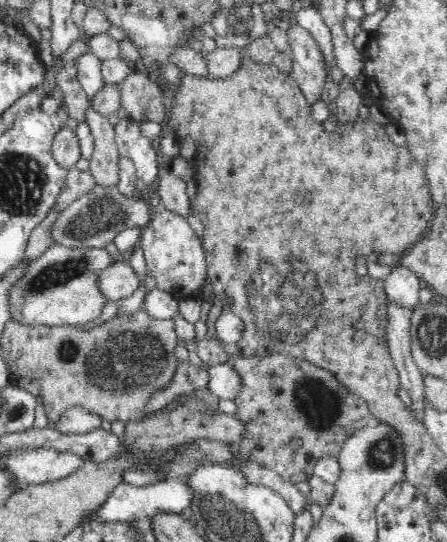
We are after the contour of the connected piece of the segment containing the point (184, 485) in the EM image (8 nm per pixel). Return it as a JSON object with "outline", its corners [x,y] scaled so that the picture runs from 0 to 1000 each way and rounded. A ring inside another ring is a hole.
{"outline":[[[367,884],[342,895],[306,899],[273,886],[253,900],[233,935],[219,946],[201,950],[197,959],[291,965],[318,956],[340,959],[351,950],[407,950],[412,941],[430,935],[434,915],[438,915],[438,902],[425,891],[400,884]]]}

